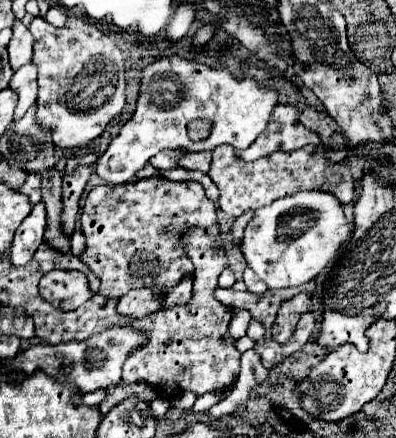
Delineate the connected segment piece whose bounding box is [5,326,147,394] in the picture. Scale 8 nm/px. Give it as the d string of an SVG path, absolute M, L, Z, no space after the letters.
M113 326L101 334L95 334L83 342L63 342L63 344L35 344L27 348L23 354L19 354L13 360L5 360L5 366L9 370L19 370L25 374L33 374L35 370L45 372L47 376L55 380L71 380L79 390L95 392L99 388L107 388L107 384L119 384L121 382L121 366L129 358L131 352L139 350L147 344L147 336L131 326Z

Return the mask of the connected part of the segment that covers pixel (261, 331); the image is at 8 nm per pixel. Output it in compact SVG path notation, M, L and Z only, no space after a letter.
M251 319L247 329L247 336L249 336L251 340L261 340L261 338L267 336L267 330L265 330L265 326L263 326L261 322Z

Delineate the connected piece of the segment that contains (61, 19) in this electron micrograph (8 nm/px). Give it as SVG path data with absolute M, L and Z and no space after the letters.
M49 8L49 12L47 12L47 14L43 14L41 18L43 18L45 22L51 22L53 26L63 26L63 24L65 24L65 20L67 20L65 12L63 12L63 10L59 10L59 8Z

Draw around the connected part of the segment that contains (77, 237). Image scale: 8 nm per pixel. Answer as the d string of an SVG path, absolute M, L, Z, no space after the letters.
M77 228L77 230L73 232L73 236L71 236L71 252L73 252L75 256L81 256L83 250L85 250L85 238L83 238L83 232Z

